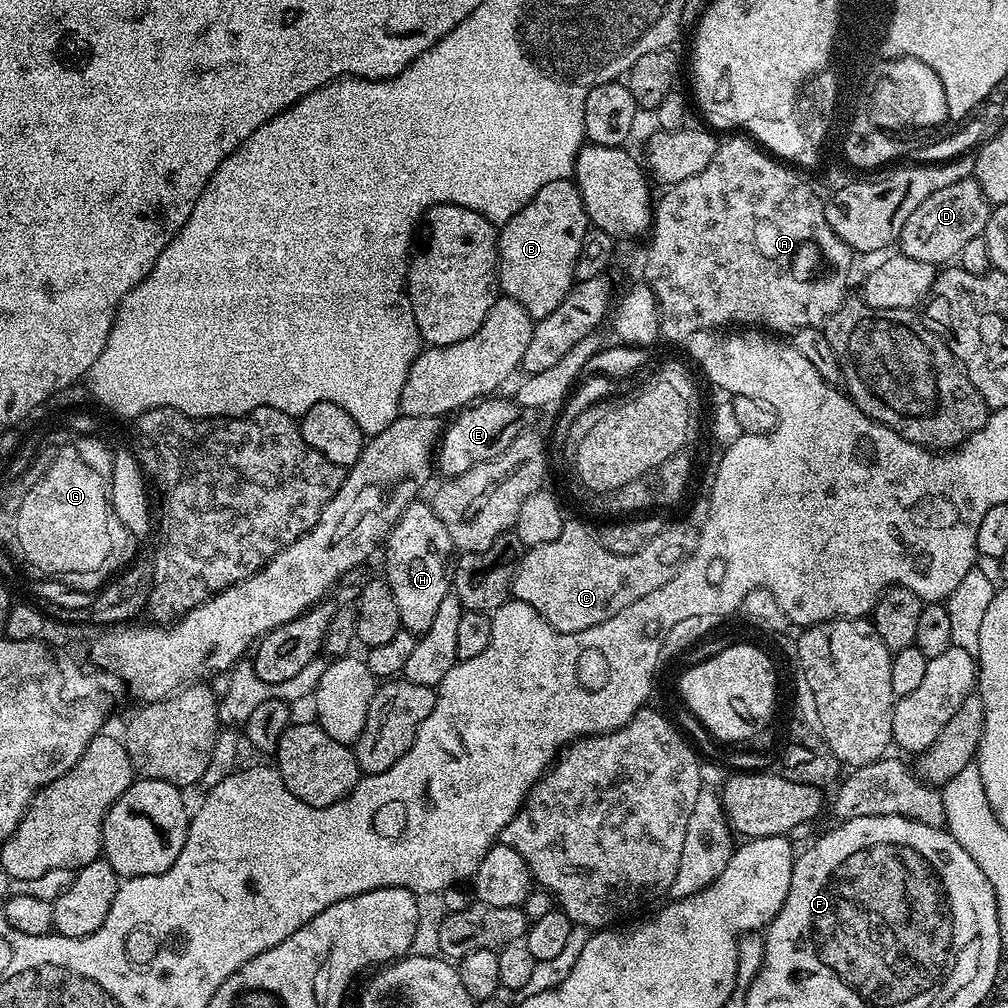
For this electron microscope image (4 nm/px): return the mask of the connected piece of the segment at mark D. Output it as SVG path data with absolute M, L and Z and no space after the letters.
M976 179L954 182L951 186L930 194L930 198L926 198L926 202L922 202L922 206L918 206L918 210L914 210L910 218L906 218L906 226L902 226L898 241L899 251L918 262L947 265L959 257L962 246L966 246L970 238L983 236L992 210L993 205L988 203L986 194Z

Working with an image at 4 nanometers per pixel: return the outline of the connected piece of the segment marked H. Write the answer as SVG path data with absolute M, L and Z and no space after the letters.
M413 502L400 515L382 548L382 576L394 594L394 602L398 602L400 627L413 634L430 630L430 622L434 622L434 614L442 598L446 598L450 591L450 561L453 559L452 552L454 553L452 539L446 526L442 526L442 518L438 518L431 503L420 503Z

